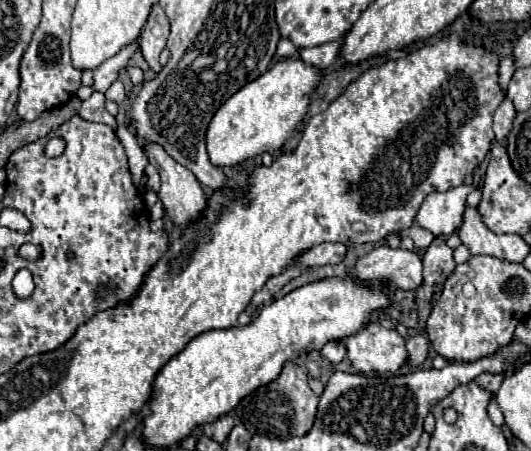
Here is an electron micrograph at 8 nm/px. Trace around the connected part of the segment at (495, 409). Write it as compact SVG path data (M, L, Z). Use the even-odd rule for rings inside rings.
M494 396L490 400L487 410L490 419L492 422L494 422L494 424L496 424L496 426L502 426L502 424L504 424L504 416L502 416L502 410L500 410L500 406L498 406L498 402L496 402Z

